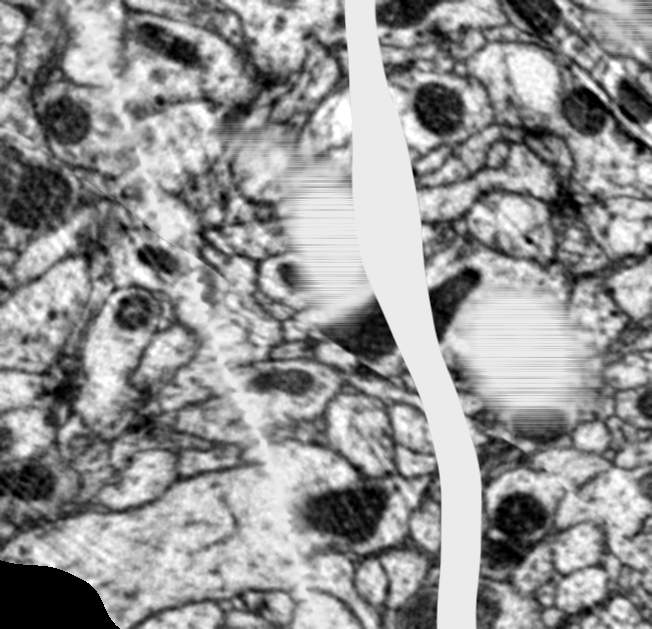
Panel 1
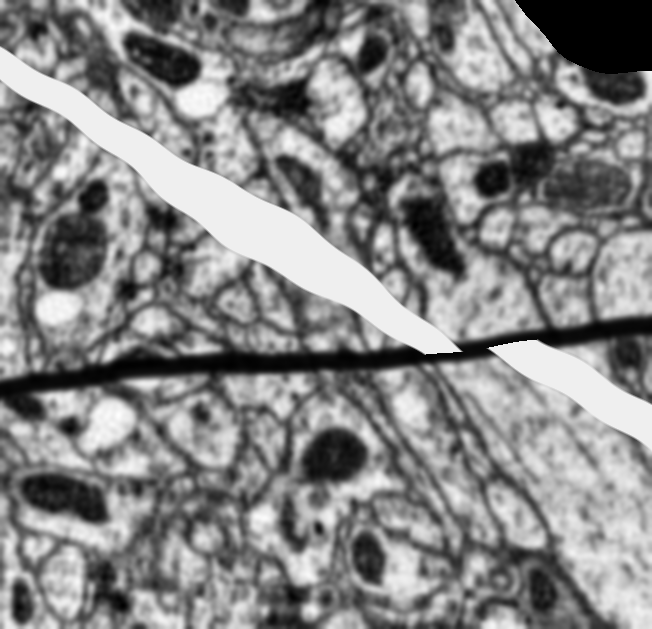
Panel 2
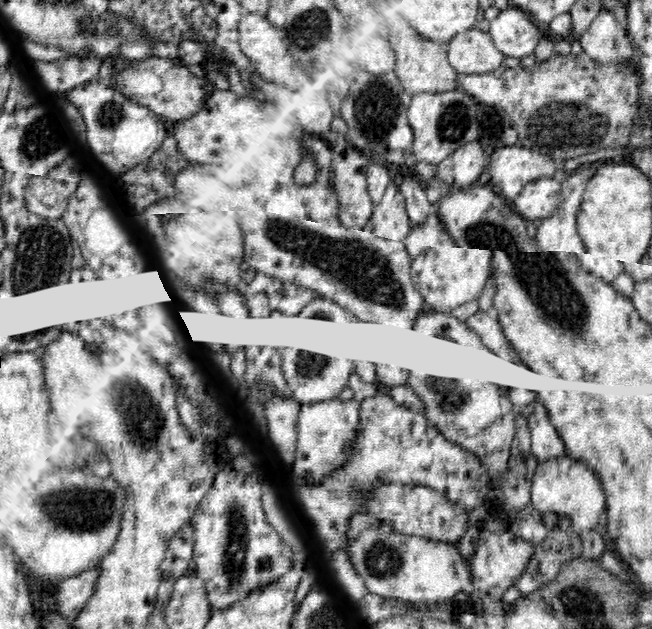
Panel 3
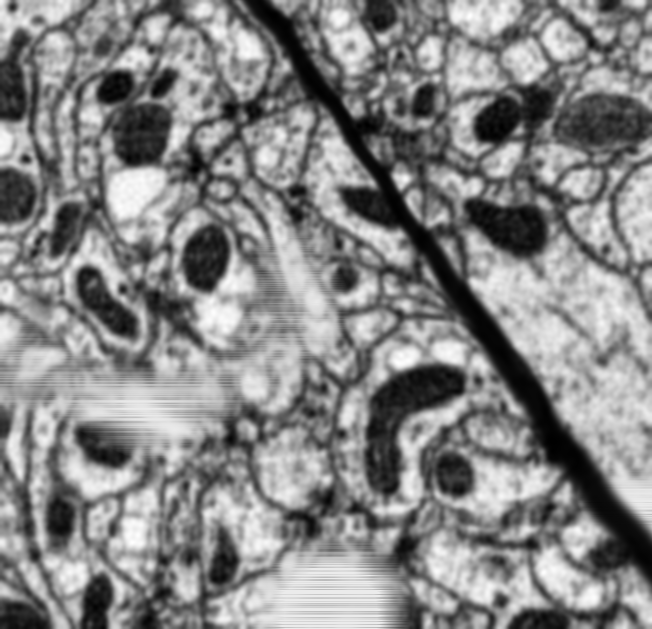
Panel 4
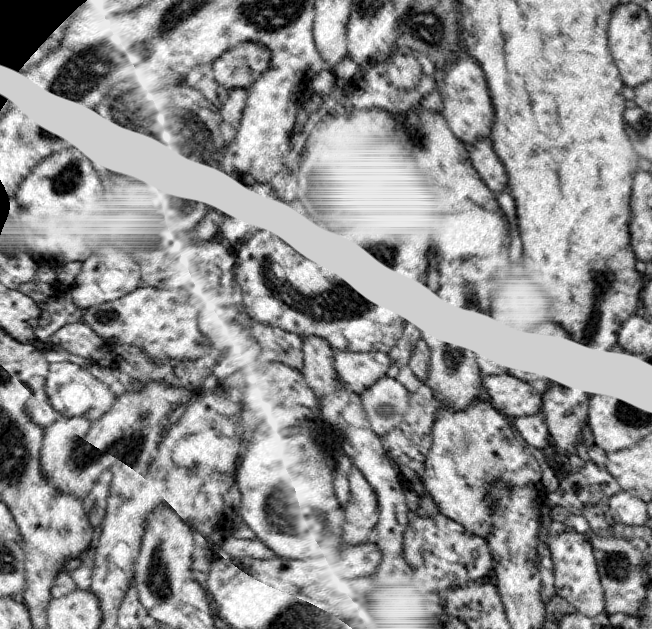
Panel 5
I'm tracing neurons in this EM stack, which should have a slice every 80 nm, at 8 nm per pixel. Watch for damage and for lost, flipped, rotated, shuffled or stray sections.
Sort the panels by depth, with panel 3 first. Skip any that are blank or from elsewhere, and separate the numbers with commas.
3, 1, 4, 5, 2

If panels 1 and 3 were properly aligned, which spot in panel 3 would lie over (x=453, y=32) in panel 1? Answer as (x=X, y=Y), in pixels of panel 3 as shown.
(x=109, y=358)

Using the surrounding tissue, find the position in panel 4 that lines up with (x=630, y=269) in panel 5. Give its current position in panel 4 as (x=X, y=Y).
(x=542, y=212)

